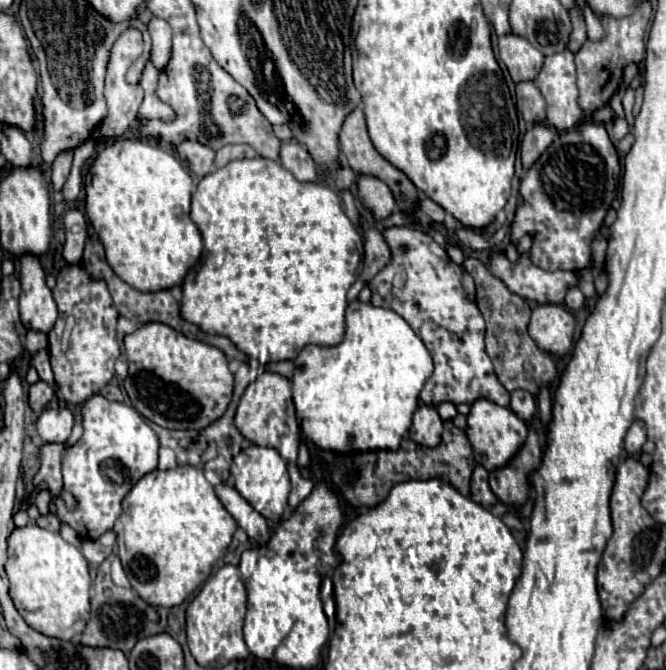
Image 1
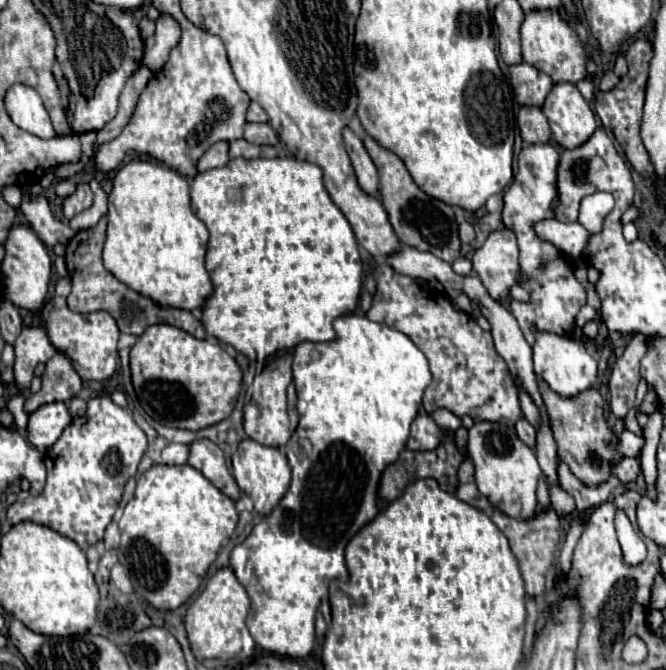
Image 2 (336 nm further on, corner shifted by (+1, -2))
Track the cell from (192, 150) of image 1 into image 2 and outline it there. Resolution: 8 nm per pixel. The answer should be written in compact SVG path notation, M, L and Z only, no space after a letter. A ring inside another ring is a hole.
M217 141L217 143L213 143L213 145L205 151L205 155L199 159L197 169L199 169L199 173L203 173L203 171L215 169L215 167L221 167L221 165L225 165L227 161L229 161L229 143L227 143L227 141Z

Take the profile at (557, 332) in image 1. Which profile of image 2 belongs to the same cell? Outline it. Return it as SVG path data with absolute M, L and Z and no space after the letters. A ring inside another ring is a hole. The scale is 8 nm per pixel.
M539 333L533 345L535 373L561 397L575 397L597 383L597 361L587 353L587 349L571 337L561 337L555 333Z

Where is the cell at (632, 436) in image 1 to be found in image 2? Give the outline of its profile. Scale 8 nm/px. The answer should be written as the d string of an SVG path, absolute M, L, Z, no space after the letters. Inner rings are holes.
M625 457L625 459L617 465L617 469L615 469L615 475L617 475L617 479L621 481L621 485L633 483L639 473L641 473L639 459L629 459L629 457Z

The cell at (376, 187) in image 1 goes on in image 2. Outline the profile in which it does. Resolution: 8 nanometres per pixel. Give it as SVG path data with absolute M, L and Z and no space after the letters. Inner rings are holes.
M343 127L343 141L345 141L345 149L351 157L351 163L353 163L361 189L369 195L375 195L377 187L379 187L379 175L377 175L377 167L371 161L363 141L349 127Z

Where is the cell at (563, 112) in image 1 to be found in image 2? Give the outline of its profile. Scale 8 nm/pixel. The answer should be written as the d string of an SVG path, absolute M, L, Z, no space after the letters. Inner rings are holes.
M557 83L541 109L551 125L553 139L563 149L583 145L597 129L595 113L573 83Z

